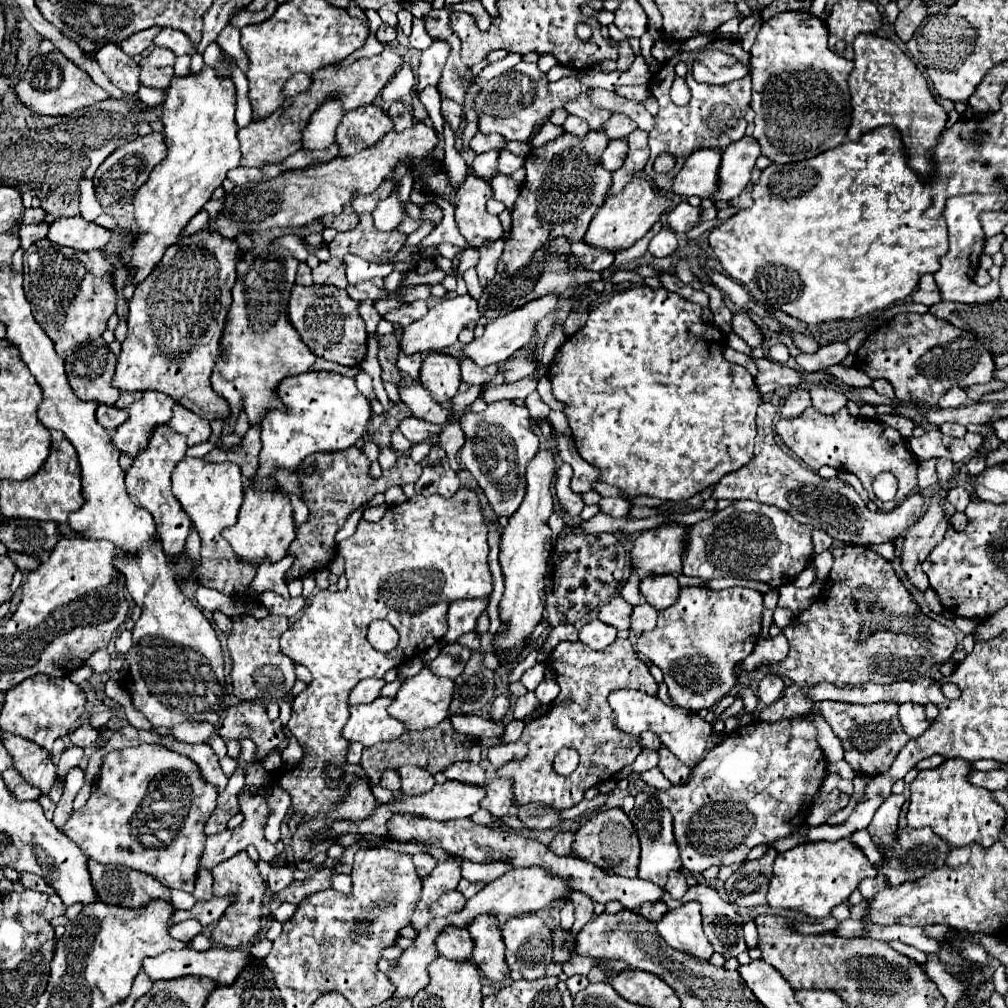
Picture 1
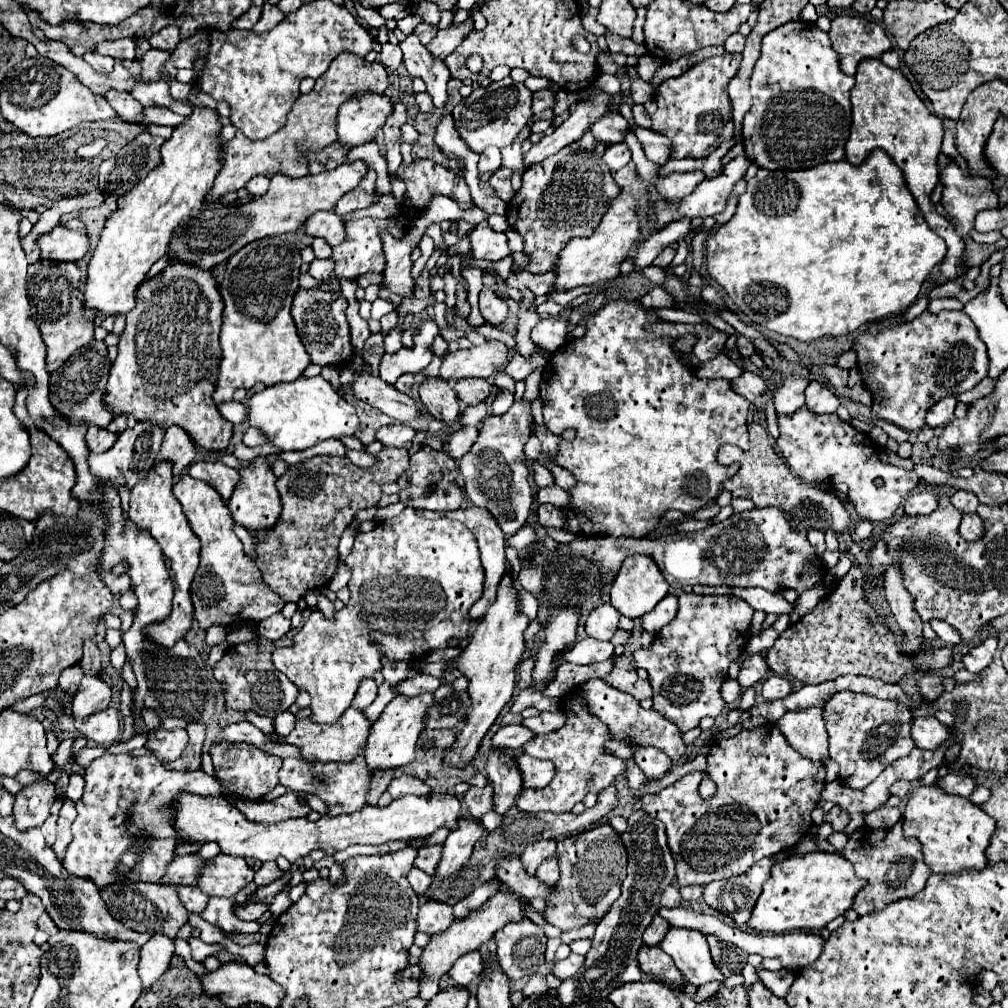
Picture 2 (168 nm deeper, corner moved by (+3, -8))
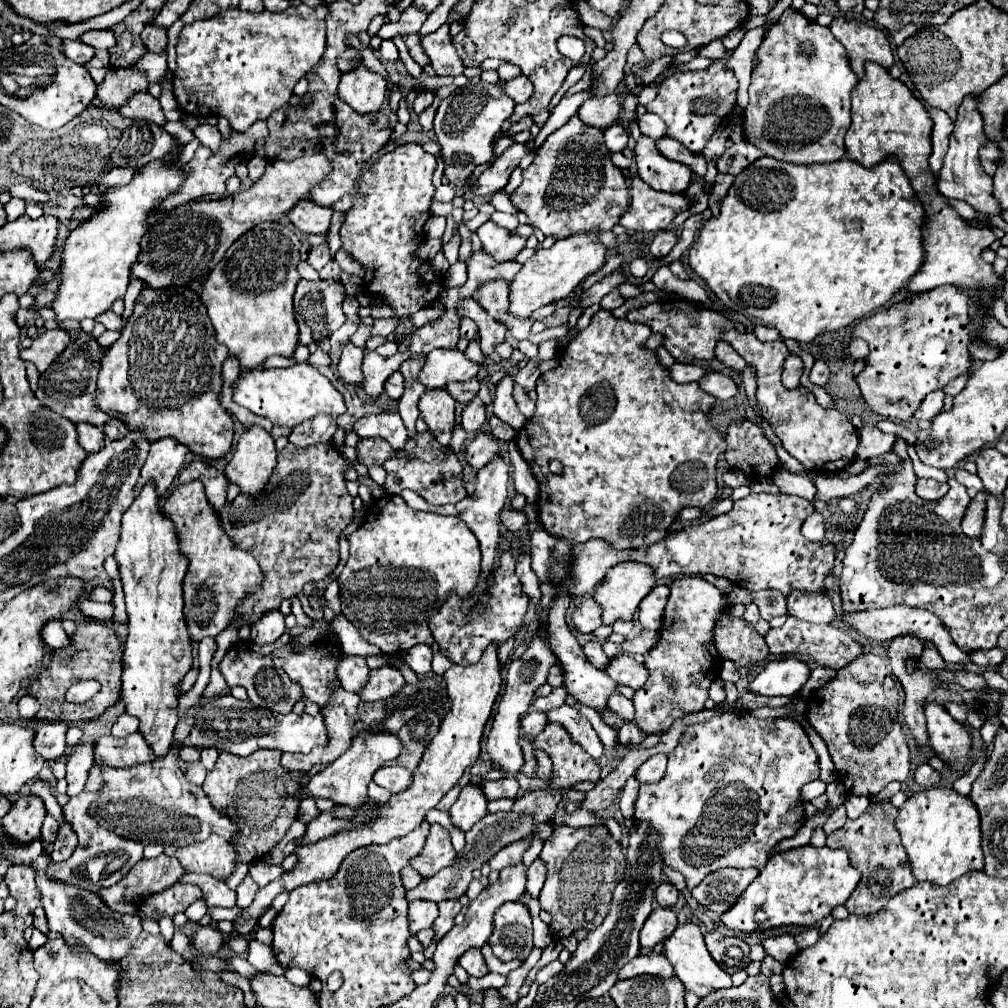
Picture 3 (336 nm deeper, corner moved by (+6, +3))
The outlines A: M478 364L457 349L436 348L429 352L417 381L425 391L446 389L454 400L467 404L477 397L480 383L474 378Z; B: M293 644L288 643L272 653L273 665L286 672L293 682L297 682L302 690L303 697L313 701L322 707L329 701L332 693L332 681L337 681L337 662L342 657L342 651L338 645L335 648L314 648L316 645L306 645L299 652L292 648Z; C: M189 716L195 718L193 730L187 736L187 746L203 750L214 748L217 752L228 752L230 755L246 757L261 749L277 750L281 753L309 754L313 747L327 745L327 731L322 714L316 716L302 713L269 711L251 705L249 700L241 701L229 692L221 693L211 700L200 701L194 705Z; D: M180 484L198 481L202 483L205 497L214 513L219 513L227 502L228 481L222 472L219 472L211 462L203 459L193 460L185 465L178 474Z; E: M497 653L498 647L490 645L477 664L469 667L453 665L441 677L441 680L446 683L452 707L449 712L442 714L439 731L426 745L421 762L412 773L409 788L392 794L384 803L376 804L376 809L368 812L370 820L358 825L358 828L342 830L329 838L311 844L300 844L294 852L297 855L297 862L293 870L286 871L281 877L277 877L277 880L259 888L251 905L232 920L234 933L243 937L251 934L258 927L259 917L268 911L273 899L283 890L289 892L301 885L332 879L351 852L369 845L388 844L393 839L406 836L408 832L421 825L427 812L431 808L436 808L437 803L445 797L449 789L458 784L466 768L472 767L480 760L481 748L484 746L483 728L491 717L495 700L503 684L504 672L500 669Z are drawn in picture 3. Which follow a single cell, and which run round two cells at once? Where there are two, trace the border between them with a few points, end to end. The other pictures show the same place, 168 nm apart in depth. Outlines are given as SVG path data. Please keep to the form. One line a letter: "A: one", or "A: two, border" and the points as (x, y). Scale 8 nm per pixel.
A: two, border (473, 378), (459, 382), (450, 382), (446, 388)
B: one
C: one
D: one
E: one

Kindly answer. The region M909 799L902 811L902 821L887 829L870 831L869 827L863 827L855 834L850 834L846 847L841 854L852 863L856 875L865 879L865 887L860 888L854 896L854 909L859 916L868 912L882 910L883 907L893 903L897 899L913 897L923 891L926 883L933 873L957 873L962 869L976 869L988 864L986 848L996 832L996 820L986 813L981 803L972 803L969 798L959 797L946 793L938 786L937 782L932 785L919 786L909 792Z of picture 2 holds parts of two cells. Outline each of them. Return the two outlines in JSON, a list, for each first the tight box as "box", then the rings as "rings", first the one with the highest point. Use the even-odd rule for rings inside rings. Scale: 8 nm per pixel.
[{"box":[902,786,996,873],"rings":[[[919,786],[909,792],[909,799],[902,811],[904,836],[915,837],[922,844],[924,861],[933,873],[957,873],[962,869],[976,869],[988,864],[986,848],[996,832],[996,820],[986,813],[981,803],[972,803],[969,798],[946,793],[938,786]]]},{"box":[841,822,933,916],"rings":[[[901,822],[887,829],[874,831],[870,831],[867,826],[863,827],[863,830],[850,834],[847,842],[841,854],[852,863],[856,875],[866,882],[865,887],[860,888],[854,896],[854,905],[851,907],[859,916],[882,910],[897,899],[917,895],[923,891],[933,874],[924,861],[922,844],[915,837],[904,836]]]}]

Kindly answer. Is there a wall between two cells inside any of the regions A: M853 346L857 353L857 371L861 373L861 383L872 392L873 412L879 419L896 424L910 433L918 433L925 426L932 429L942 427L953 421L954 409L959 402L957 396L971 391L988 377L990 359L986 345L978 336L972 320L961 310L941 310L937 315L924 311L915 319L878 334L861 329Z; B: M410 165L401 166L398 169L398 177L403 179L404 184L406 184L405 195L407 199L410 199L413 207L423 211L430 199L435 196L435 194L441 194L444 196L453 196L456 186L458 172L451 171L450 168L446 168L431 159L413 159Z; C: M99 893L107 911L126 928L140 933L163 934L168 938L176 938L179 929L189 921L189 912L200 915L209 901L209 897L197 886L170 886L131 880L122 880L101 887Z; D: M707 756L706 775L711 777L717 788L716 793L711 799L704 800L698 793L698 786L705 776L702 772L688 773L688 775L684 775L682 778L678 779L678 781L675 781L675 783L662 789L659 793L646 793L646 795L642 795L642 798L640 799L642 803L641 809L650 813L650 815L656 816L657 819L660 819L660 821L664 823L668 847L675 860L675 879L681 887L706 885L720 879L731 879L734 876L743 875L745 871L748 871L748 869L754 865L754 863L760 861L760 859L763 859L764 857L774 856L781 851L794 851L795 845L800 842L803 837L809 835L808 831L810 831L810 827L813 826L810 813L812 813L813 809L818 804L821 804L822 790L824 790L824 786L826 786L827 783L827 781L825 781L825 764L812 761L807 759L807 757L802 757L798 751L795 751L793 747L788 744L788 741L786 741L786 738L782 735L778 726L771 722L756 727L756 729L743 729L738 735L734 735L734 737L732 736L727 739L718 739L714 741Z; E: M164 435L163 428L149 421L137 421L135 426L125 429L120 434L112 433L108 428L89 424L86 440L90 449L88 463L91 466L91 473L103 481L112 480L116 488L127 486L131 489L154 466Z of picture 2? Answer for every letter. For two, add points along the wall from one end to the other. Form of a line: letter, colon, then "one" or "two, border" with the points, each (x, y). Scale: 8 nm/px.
A: two, border (956, 396), (947, 395), (940, 398), (926, 412), (924, 417), (926, 425)
B: one
C: two, border (175, 886), (177, 896), (188, 912)
D: one
E: two, border (119, 434), (117, 439), (106, 450), (90, 452)

